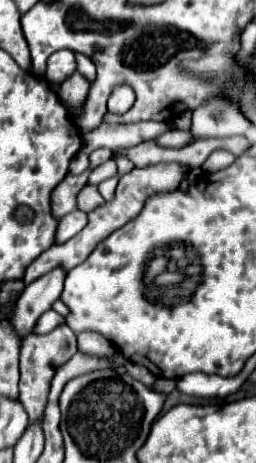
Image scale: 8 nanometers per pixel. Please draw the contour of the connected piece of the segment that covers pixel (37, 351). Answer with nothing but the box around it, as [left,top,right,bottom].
[20,323,76,421]

